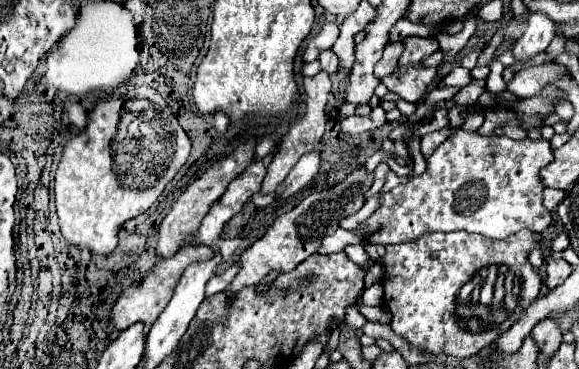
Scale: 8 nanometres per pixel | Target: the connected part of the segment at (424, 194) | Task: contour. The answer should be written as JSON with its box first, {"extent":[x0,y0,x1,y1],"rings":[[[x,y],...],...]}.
{"extent":[317,130,553,254],"rings":[[[457,130],[455,136],[447,138],[427,160],[427,170],[409,182],[403,182],[395,186],[391,192],[387,192],[381,198],[381,206],[377,212],[367,220],[365,232],[353,234],[349,230],[339,228],[331,236],[325,236],[321,240],[321,246],[317,248],[317,254],[333,254],[341,252],[347,244],[399,244],[399,242],[411,242],[419,238],[425,232],[453,232],[453,230],[465,230],[473,234],[481,234],[487,238],[507,238],[509,234],[517,234],[519,230],[527,228],[533,232],[543,232],[551,224],[551,214],[545,210],[541,202],[543,186],[539,180],[539,170],[549,164],[553,158],[553,150],[547,140],[533,142],[529,138],[525,140],[511,140],[511,138],[499,138],[489,136],[483,138],[477,132],[465,132]]]}

